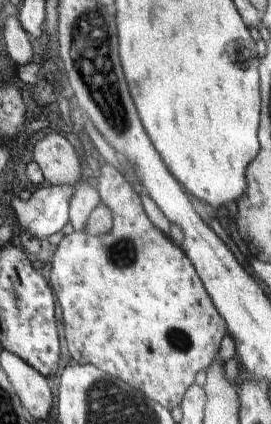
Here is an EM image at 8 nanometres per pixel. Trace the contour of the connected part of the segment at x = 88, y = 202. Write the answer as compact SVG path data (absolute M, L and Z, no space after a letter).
M77 182L73 196L69 198L69 222L75 232L81 232L85 228L85 222L93 208L99 204L99 192L91 188L87 182Z

